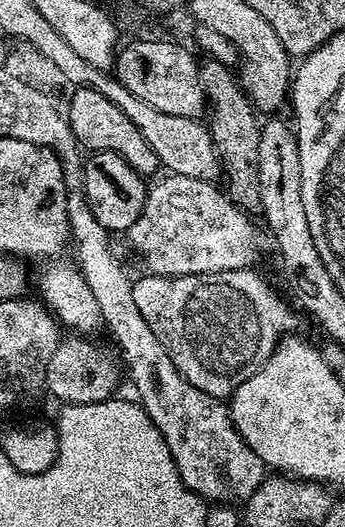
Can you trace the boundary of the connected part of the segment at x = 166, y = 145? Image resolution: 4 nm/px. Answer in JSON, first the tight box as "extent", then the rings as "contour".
{"extent":[102,77,221,183],"contour":[[[116,77],[112,79],[112,86],[108,86],[108,90],[104,90],[102,96],[106,96],[112,104],[130,117],[130,122],[142,132],[150,148],[154,149],[155,156],[163,169],[169,173],[193,177],[203,182],[215,183],[221,177],[220,160],[213,146],[212,135],[201,121],[158,112],[157,109],[151,108],[150,104],[146,104],[144,98],[134,96]]]}

